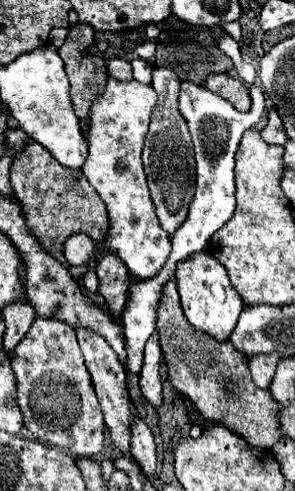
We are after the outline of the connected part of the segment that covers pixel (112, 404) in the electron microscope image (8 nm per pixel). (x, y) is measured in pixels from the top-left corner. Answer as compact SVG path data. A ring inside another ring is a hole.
M77 328L77 340L79 340L79 346L81 346L81 352L85 356L85 366L91 374L91 380L93 380L93 386L95 386L95 392L97 392L97 398L99 398L99 404L103 408L103 414L105 414L105 424L109 428L109 432L113 434L113 440L115 440L115 446L127 456L133 460L131 452L129 452L129 420L131 416L137 416L137 408L133 408L129 404L129 398L127 398L127 390L125 390L125 378L127 378L127 372L125 368L121 366L115 350L93 330L87 330L87 328Z

